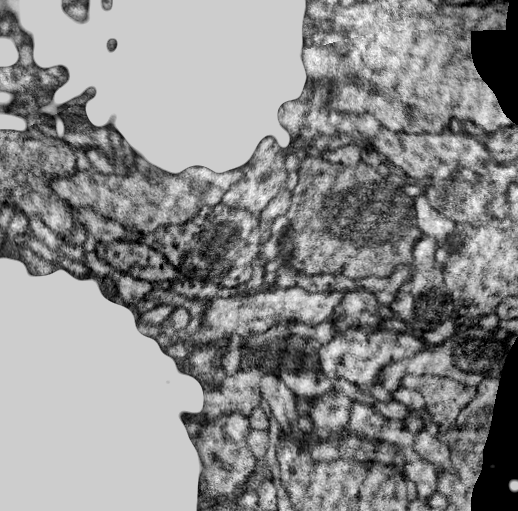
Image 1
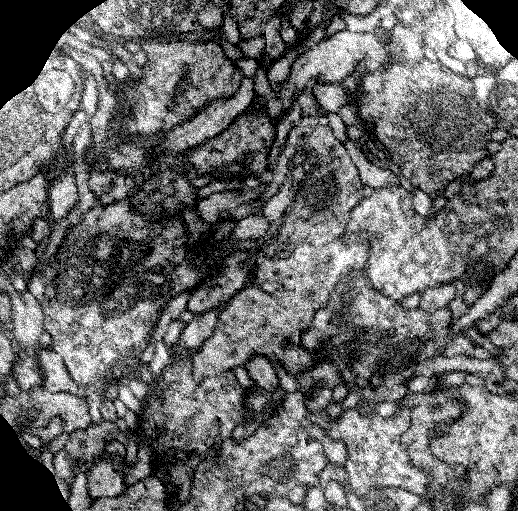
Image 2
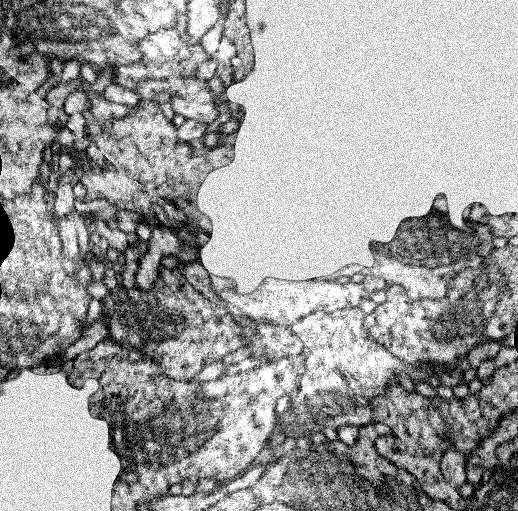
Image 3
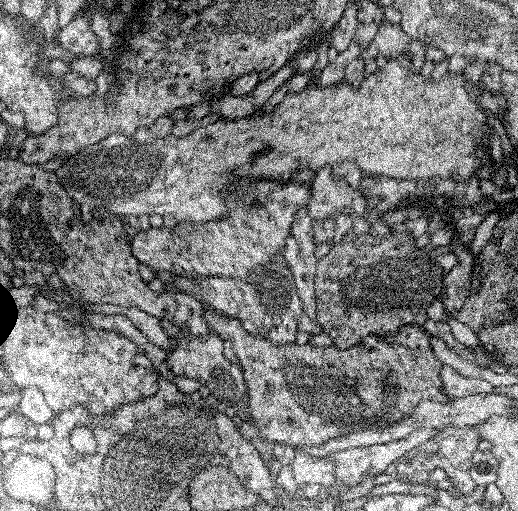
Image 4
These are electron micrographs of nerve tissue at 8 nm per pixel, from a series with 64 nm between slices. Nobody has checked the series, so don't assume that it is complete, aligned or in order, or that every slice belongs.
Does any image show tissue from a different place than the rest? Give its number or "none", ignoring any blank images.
none

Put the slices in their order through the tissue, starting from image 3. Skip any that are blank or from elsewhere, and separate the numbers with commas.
3, 4, 1, 2

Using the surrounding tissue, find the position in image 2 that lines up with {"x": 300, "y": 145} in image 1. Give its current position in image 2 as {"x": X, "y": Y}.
{"x": 434, "y": 216}

